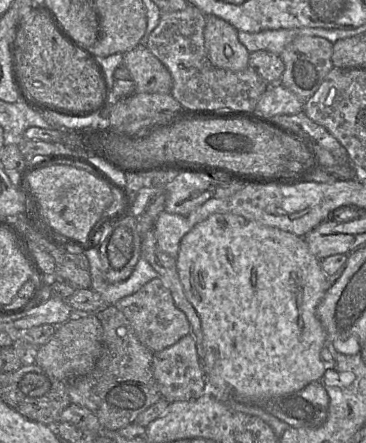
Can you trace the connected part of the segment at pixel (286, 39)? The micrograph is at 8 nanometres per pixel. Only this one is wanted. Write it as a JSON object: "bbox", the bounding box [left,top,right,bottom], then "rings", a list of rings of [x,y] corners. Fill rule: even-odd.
{"bbox":[239,27,317,55],"rings":[[[299,27],[291,29],[264,30],[261,32],[250,33],[239,31],[240,42],[248,49],[250,53],[266,50],[276,55],[281,55],[285,47],[294,39],[303,36],[314,36],[317,28]]]}

